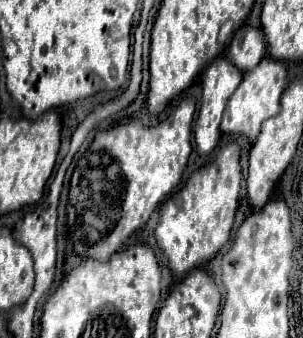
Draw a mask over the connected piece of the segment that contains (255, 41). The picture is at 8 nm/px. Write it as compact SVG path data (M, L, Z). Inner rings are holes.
M242 26L234 32L234 38L228 46L228 58L242 72L252 70L266 54L266 42L260 28Z

